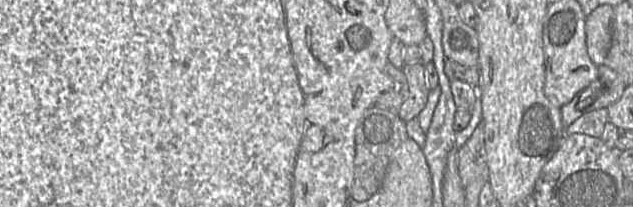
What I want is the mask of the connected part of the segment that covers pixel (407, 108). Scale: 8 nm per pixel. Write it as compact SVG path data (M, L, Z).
M422 62L405 64L402 68L409 87L408 98L402 104L398 117L402 121L417 118L426 105L429 89L425 82L425 65Z

